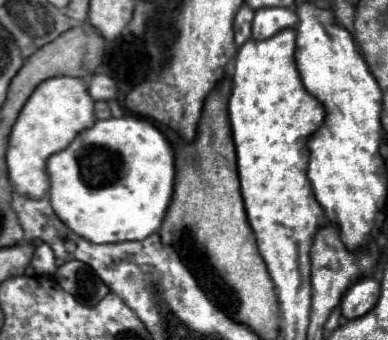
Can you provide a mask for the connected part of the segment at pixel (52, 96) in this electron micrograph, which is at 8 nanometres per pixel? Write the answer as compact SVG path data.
M56 76L44 80L32 92L10 132L10 146L6 154L8 176L20 194L26 194L30 198L42 198L48 194L48 158L64 150L64 146L68 146L68 142L72 142L72 138L80 134L80 130L86 130L88 126L92 126L92 122L96 122L94 104L94 98L88 94L88 84L82 78Z

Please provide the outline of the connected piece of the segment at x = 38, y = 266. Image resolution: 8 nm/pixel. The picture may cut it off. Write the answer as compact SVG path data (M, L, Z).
M40 244L34 250L34 258L32 258L32 268L38 276L54 276L56 268L56 258L52 254L52 248L48 244Z

